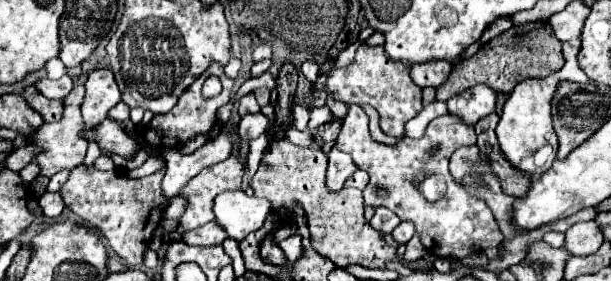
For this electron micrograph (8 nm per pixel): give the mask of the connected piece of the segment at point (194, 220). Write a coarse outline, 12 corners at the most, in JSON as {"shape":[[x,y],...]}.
{"shape":[[228,157],[180,191],[184,229],[214,221],[214,197],[240,189],[240,159]]}

